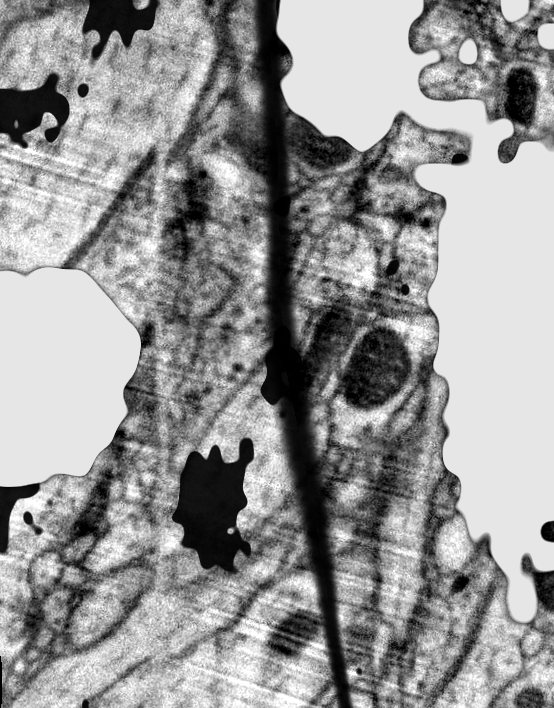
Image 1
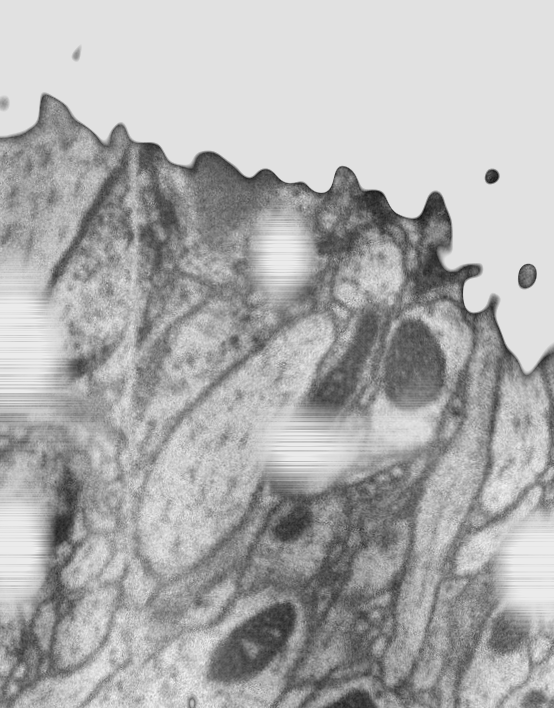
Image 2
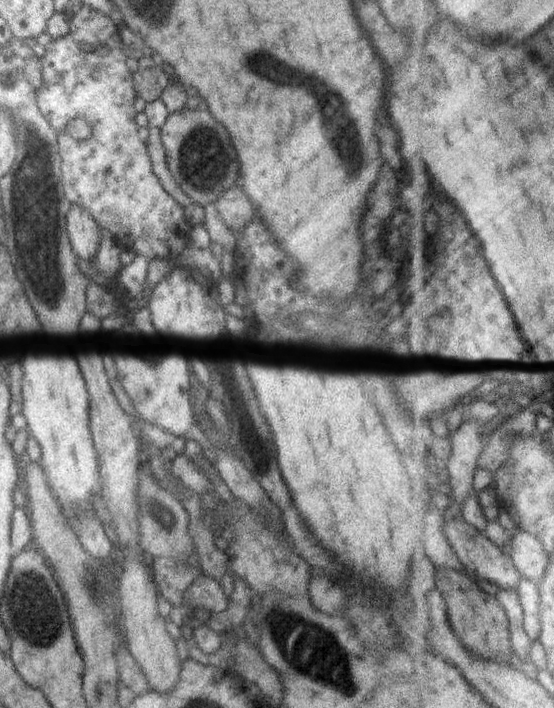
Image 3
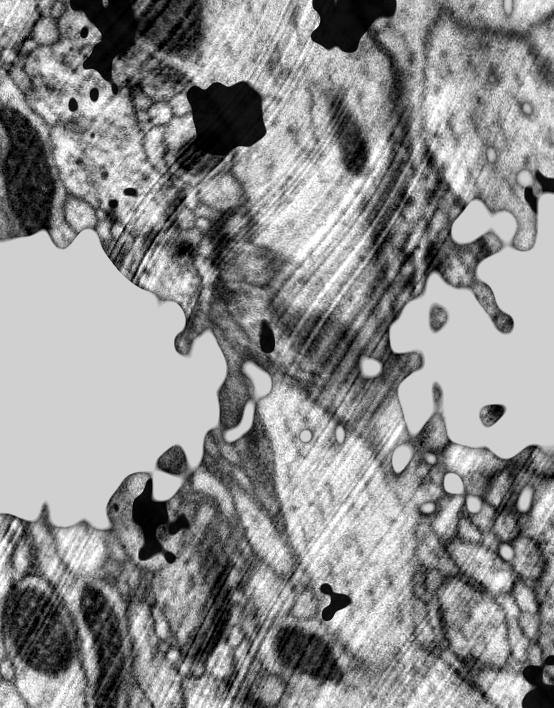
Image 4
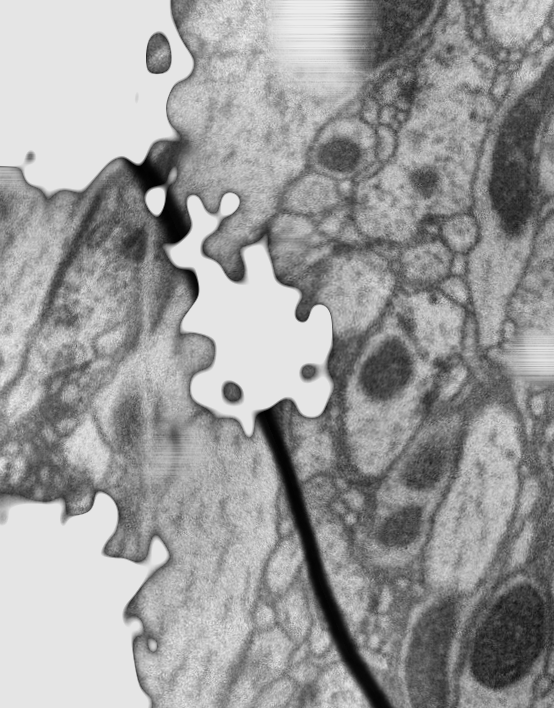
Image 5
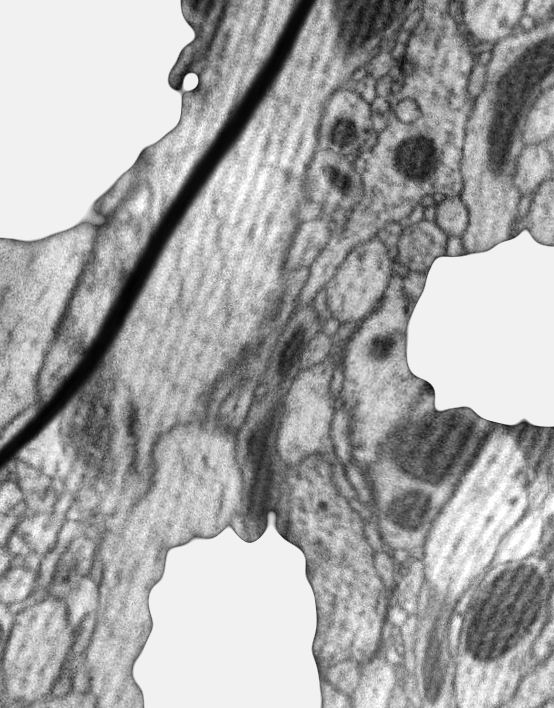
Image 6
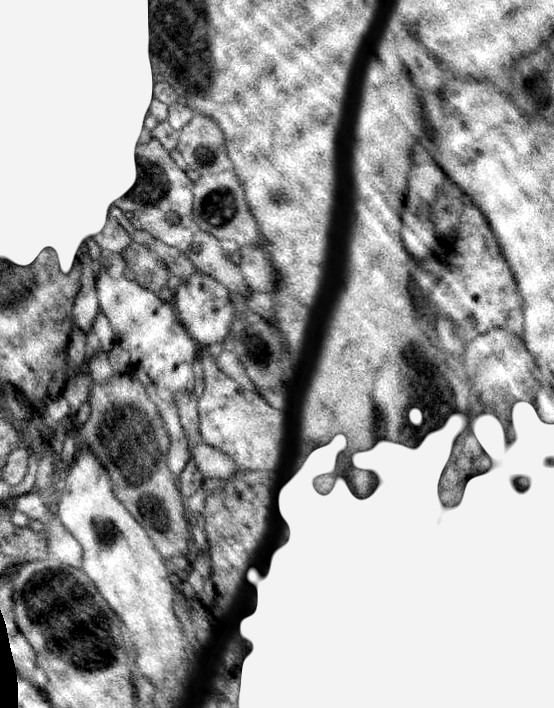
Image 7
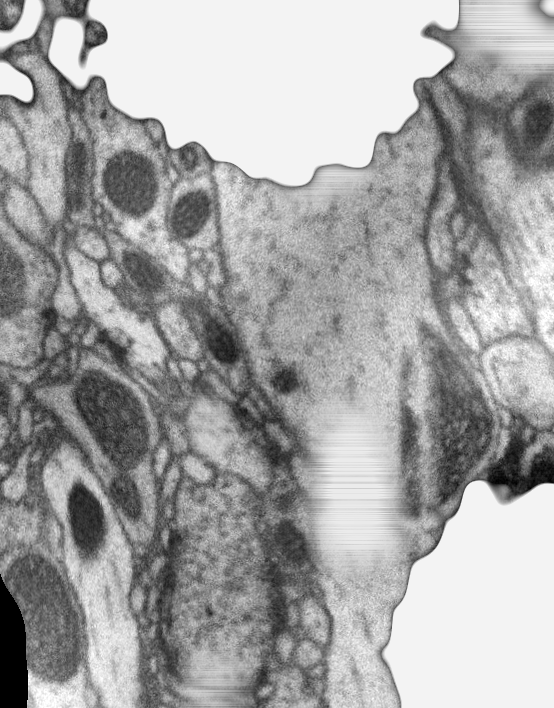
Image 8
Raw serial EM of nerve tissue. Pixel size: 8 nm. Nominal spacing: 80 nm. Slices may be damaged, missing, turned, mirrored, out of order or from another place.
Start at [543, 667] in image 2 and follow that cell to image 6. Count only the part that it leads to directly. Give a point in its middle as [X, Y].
[541, 685]

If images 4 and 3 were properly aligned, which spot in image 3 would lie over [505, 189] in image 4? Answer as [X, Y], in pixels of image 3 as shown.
[502, 189]

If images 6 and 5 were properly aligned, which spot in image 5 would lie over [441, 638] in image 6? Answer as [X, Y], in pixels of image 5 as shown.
[434, 661]

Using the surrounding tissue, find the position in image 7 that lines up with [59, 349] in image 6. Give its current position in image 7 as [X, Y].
[508, 317]

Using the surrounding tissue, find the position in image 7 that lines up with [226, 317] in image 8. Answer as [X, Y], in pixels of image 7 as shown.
[263, 314]

